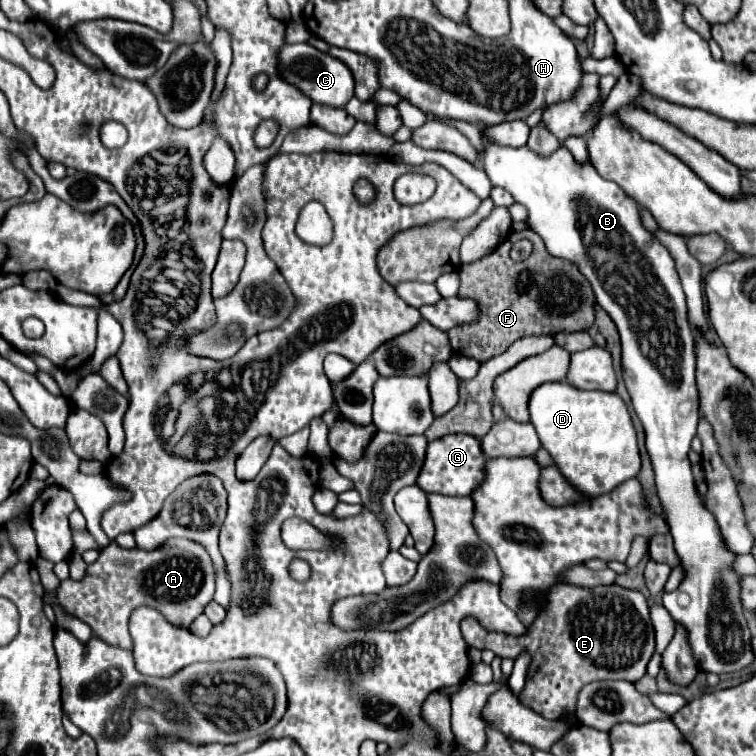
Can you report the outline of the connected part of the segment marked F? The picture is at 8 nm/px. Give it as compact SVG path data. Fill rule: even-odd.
M532 230L510 234L494 252L490 252L482 260L460 266L458 274L460 274L458 298L474 298L478 304L478 320L456 326L446 332L450 338L452 352L458 356L468 356L478 362L486 362L488 358L502 354L518 338L532 336L532 334L542 336L542 334L556 334L556 332L580 332L580 330L588 330L594 322L596 300L586 278L580 274L580 270L572 262L550 256L544 248L542 238ZM522 238L528 238L532 242L532 254L522 262L514 262L510 258L510 248L512 248L512 242L522 240Z

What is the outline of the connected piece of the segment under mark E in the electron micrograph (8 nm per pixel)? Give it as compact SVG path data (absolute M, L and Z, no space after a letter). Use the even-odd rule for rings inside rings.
M618 584L596 588L554 586L548 594L548 604L528 628L528 634L520 638L486 632L474 618L462 620L460 626L468 646L488 648L502 658L516 658L520 650L530 652L532 662L520 692L520 702L542 718L552 720L560 718L562 710L574 712L576 694L586 682L640 680L654 654L654 628L648 614L648 600L640 592Z

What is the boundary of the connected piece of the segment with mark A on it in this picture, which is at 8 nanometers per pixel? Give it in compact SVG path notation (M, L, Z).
M170 538L156 550L140 550L140 548L124 550L116 542L110 542L104 550L100 550L98 560L86 568L86 576L82 580L68 578L60 582L60 588L52 594L45 593L43 601L50 606L60 604L66 612L84 620L92 628L94 636L102 638L106 644L118 648L132 648L132 640L128 634L128 618L132 610L136 610L138 606L156 608L172 626L188 628L192 620L204 612L204 606L212 600L212 596L214 596L214 568L208 552L192 540Z

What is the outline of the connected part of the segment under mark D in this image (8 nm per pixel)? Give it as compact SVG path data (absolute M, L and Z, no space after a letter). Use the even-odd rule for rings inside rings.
M566 382L542 384L538 386L538 390L534 390L534 394L530 394L530 422L536 428L540 444L550 452L554 466L584 498L596 498L600 494L606 494L620 482L634 478L640 470L636 432L622 398L618 398L618 394L614 392L586 392Z

